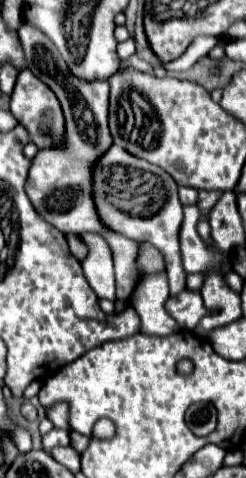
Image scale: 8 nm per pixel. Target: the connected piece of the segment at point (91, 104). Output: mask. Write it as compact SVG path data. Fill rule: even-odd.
M22 22L22 26L18 28L18 36L26 54L28 68L42 82L46 82L52 88L52 92L58 96L64 112L64 122L66 122L64 142L40 150L32 160L28 182L26 182L26 194L36 206L38 214L42 214L46 222L52 222L52 226L56 226L62 234L92 232L102 236L108 242L110 250L114 252L112 256L114 256L114 272L116 272L116 300L128 300L136 280L136 242L128 240L126 236L102 224L94 204L94 190L92 190L94 168L98 160L112 146L112 134L108 128L110 86L108 82L76 82L76 78L70 78L68 68L64 66L64 60L56 50L56 46L52 44L52 40L32 24Z

